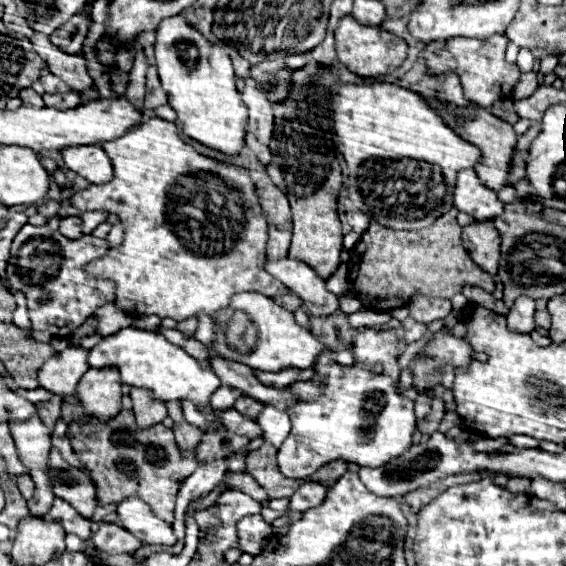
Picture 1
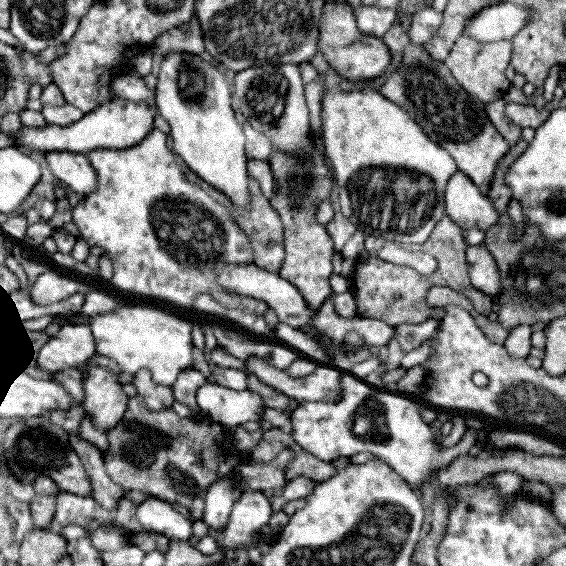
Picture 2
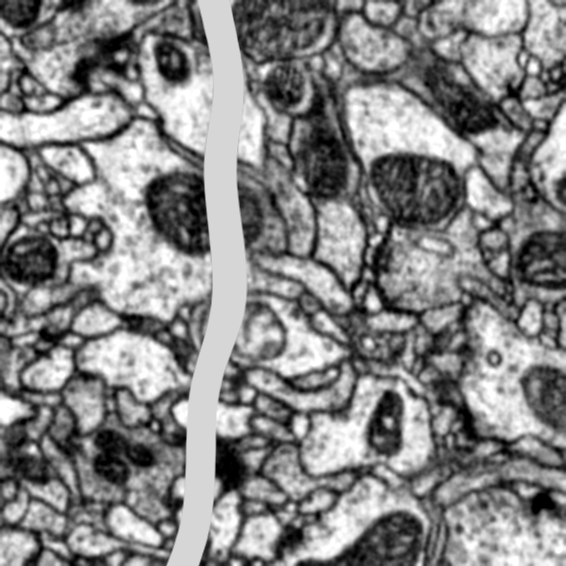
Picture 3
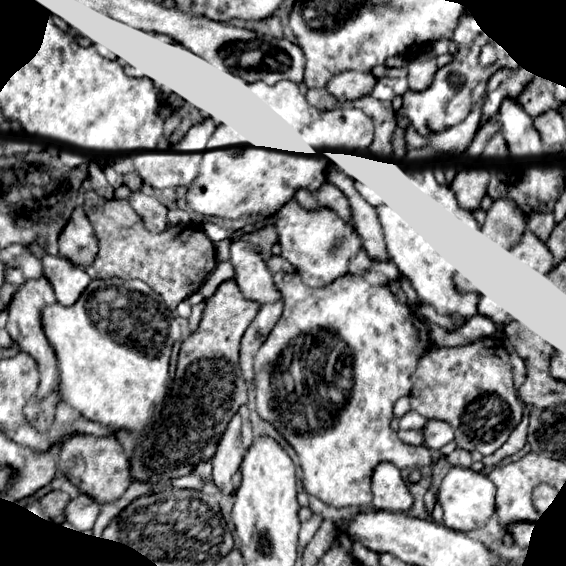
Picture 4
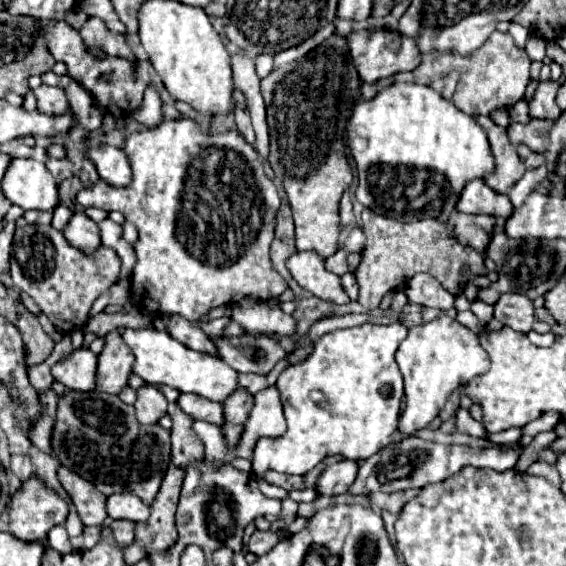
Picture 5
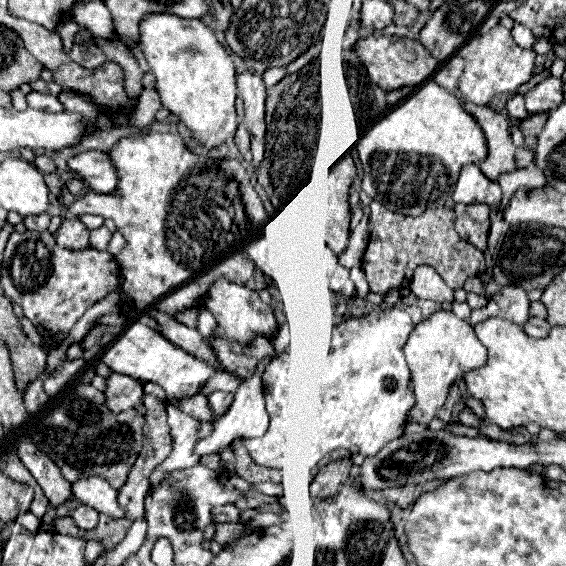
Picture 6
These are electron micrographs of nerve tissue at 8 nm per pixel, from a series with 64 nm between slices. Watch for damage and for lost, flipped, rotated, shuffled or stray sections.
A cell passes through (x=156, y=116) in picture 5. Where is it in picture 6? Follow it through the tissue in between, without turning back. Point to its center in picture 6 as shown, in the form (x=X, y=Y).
(x=149, y=104)

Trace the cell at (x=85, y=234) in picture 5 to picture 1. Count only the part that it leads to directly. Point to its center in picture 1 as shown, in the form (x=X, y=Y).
(x=71, y=227)

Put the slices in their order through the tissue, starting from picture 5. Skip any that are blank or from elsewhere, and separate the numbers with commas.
5, 6, 4, 1, 3, 2

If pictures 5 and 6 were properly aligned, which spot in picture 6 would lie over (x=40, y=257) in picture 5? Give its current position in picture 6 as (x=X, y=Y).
(x=33, y=264)

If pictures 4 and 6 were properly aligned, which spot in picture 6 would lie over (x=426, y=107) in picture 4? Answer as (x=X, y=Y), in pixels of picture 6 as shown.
(x=203, y=493)

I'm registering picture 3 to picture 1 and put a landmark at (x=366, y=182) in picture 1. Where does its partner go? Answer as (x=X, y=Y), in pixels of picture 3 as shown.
(x=386, y=183)

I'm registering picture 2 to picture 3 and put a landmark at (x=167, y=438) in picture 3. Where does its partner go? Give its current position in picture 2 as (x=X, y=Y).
(x=189, y=421)

